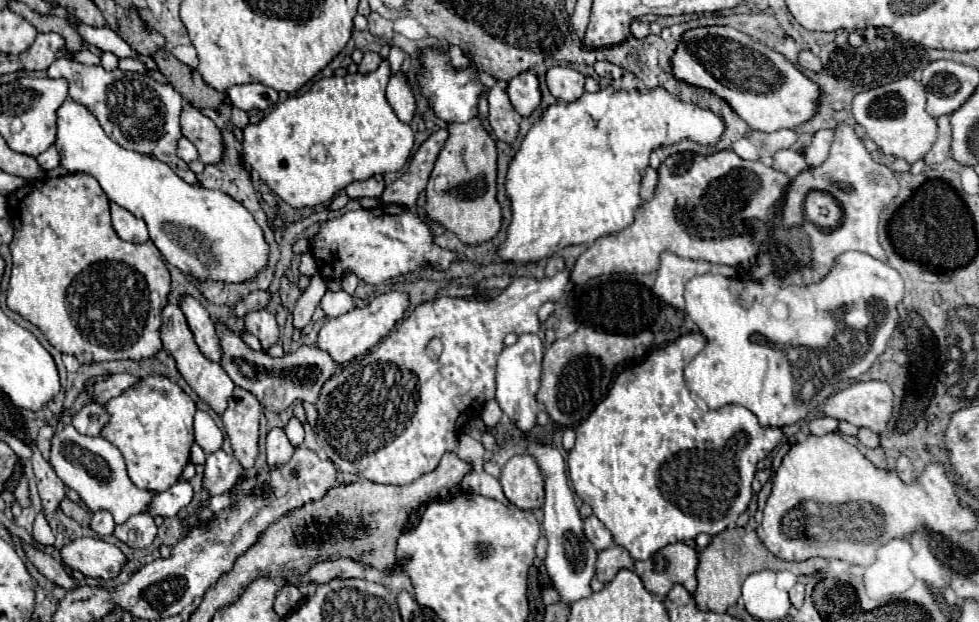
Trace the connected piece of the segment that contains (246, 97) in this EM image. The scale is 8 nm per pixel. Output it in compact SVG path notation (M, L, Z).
M239 84L239 86L231 86L227 90L229 100L233 102L233 106L249 112L249 110L267 110L269 106L273 106L277 102L277 90L273 90L271 86L265 84Z

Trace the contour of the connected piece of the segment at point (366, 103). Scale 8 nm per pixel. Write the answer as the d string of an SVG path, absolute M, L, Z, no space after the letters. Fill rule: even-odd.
M383 60L377 70L369 74L347 74L343 78L329 76L311 84L303 94L291 96L279 106L275 106L269 116L259 124L247 124L243 128L243 150L245 164L259 172L259 178L289 206L293 208L313 208L329 202L339 190L355 180L367 180L375 174L397 172L407 162L413 148L413 130L409 124L401 122L395 110L385 98L385 88L391 76L389 60ZM313 144L323 144L327 150L325 160L311 158Z

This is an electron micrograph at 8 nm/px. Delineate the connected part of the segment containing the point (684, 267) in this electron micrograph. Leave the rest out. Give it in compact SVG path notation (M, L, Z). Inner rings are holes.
M663 252L661 268L657 270L657 280L655 280L653 292L667 304L671 304L675 308L685 308L685 300L683 300L685 284L693 276L705 274L709 270L711 270L709 262L687 260L687 258L679 258L671 252Z

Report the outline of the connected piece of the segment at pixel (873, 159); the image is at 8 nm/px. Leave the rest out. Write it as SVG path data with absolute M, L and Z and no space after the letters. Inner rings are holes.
M839 124L835 130L835 140L831 144L829 158L821 166L803 170L789 184L787 194L785 194L785 204L783 204L783 222L787 226L801 226L809 234L811 252L813 252L811 266L815 272L825 276L825 272L829 272L833 260L841 252L847 252L847 250L865 252L873 258L885 260L885 252L877 242L879 214L885 206L889 206L893 202L895 195L899 198L909 196L909 190L915 190L915 176L919 176L919 174L912 175L910 170L909 172L895 172L893 170L895 160L897 160L897 156L883 154L883 150L871 138L870 146L863 145L851 126ZM811 190L827 192L839 202L839 206L843 210L843 218L835 228L821 230L819 226L815 226L813 222L809 222L805 218L803 204L805 204L805 196Z

